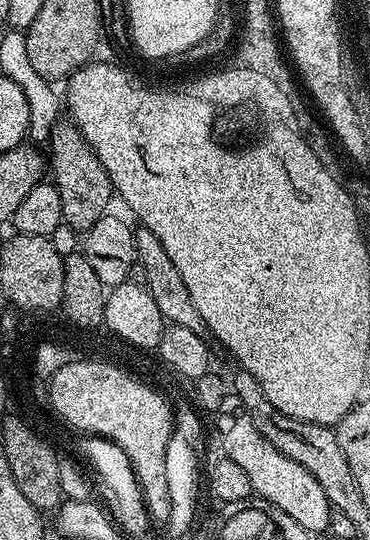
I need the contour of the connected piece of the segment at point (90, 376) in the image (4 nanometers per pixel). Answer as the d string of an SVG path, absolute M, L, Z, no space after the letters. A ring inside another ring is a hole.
M76 360L62 366L49 379L49 406L56 410L75 430L84 430L83 434L96 438L105 438L128 457L132 471L139 482L139 490L143 495L144 507L152 523L166 524L169 512L173 512L173 500L169 500L169 479L165 473L165 450L171 430L167 410L163 410L163 402L151 394L151 390L143 390L143 386L135 386L131 378L123 378L119 370L111 370L111 366L102 366L97 360L82 362Z

